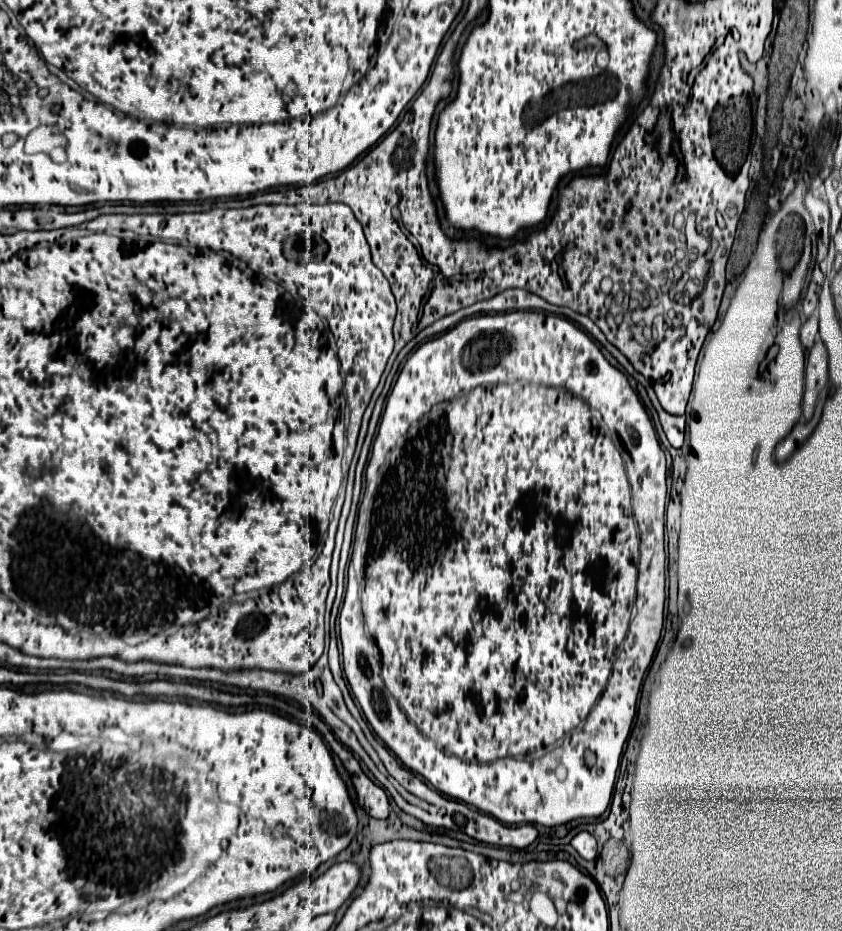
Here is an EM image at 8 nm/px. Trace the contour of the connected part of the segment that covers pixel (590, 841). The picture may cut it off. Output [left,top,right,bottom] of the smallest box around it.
[572,831,596,861]

